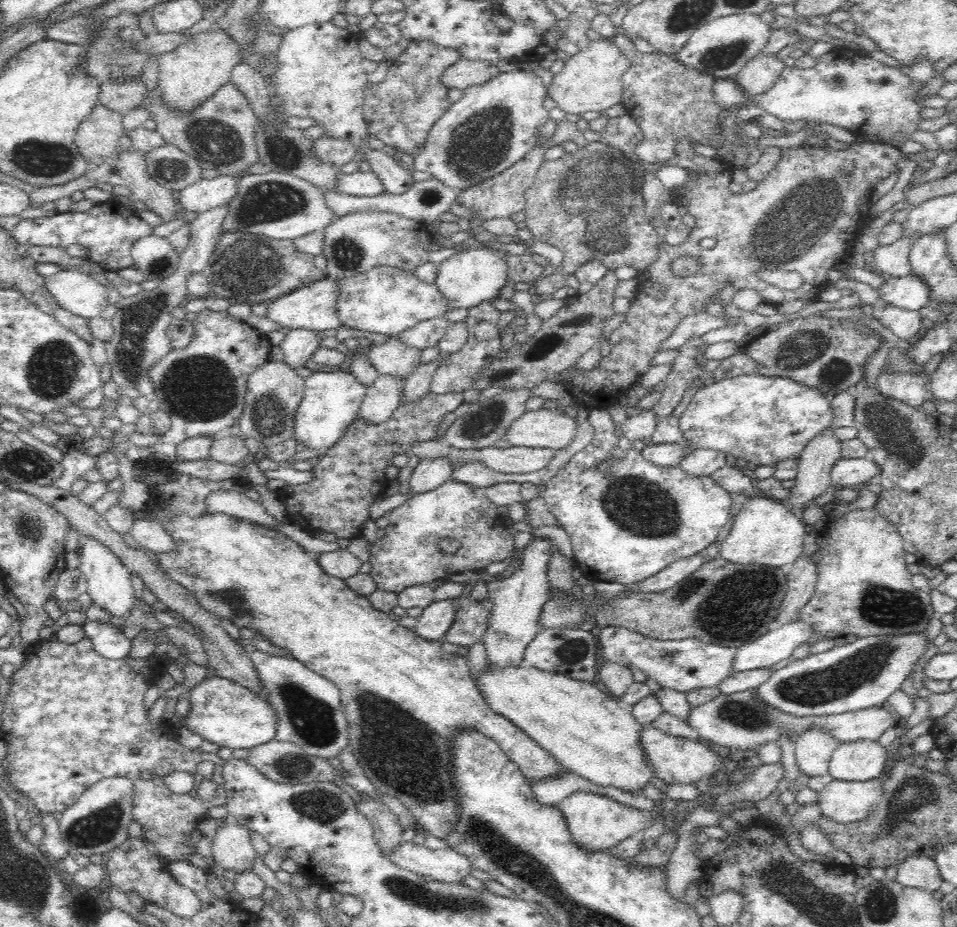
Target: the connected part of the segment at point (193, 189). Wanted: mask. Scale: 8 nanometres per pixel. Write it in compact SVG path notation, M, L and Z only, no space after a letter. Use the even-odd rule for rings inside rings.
M232 175L202 179L192 186L180 190L177 199L179 209L200 214L222 204L228 204L234 198L237 189L236 179Z

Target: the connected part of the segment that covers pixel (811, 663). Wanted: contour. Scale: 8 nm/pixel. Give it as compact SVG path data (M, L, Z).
M912 633L905 635L890 635L889 637L878 637L872 635L868 638L857 639L854 643L850 643L844 646L835 646L832 649L820 652L813 655L808 655L803 659L796 659L794 662L791 662L789 665L776 670L773 672L773 675L759 687L756 687L757 695L767 702L770 706L781 710L786 714L793 714L794 716L823 716L823 715L838 715L849 713L855 710L864 710L872 707L882 707L886 705L889 696L892 696L897 690L901 690L901 684L905 681L910 670L916 663L916 660L923 656L926 648L926 634L924 633Z

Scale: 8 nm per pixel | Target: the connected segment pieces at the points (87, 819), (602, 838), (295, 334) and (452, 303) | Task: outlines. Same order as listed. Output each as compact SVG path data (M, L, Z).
M123 776L103 778L90 786L82 796L57 819L59 831L66 848L74 856L102 854L118 848L128 840L128 827L133 821L134 784Z
M576 790L562 798L557 806L566 817L573 841L584 850L609 850L630 836L640 836L648 828L648 822L652 825L652 814L651 820L646 820L646 810L624 805L599 792L594 794L587 790Z
M306 329L291 330L281 343L284 351L281 359L286 366L296 371L302 368L313 357L316 350L319 349L319 339L316 337L316 331Z
M468 249L444 261L434 283L446 299L446 311L464 308L467 312L480 303L497 298L507 279L507 261L504 255L496 249Z

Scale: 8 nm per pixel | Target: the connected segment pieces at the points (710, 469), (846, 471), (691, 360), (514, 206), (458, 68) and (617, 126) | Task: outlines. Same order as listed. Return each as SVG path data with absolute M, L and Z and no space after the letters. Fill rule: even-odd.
M696 450L682 460L679 468L689 478L710 478L727 466L726 456L714 450Z
M868 456L865 458L841 458L831 469L830 485L814 505L825 506L830 503L836 491L866 485L879 477L879 467Z
M701 338L690 340L681 346L679 355L674 361L671 373L664 379L660 386L663 389L663 395L654 403L650 409L656 415L656 422L667 419L678 406L684 392L689 388L689 382L694 378L705 377L705 372L698 367L695 358L699 349L703 346Z
M539 140L537 145L528 152L528 154L516 162L514 166L507 168L504 172L500 172L492 176L492 178L483 180L474 186L468 186L463 190L459 190L456 196L456 203L462 205L468 213L470 213L469 229L466 232L468 237L475 238L481 232L486 231L483 223L488 220L496 220L496 218L512 218L512 215L520 213L525 206L525 192L532 186L538 168L543 163L542 154L544 149L540 147Z
M459 59L453 66L444 70L440 76L440 83L447 89L458 88L465 91L469 86L484 84L500 73L497 66L491 66L486 62Z
M626 114L617 118L609 118L608 125L601 134L600 143L621 150L629 158L635 158L633 148L641 139L642 131L632 116Z

